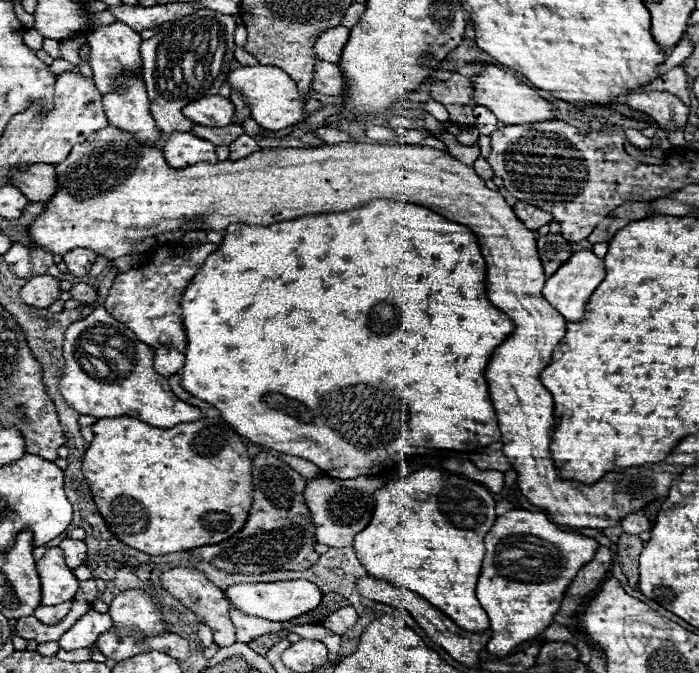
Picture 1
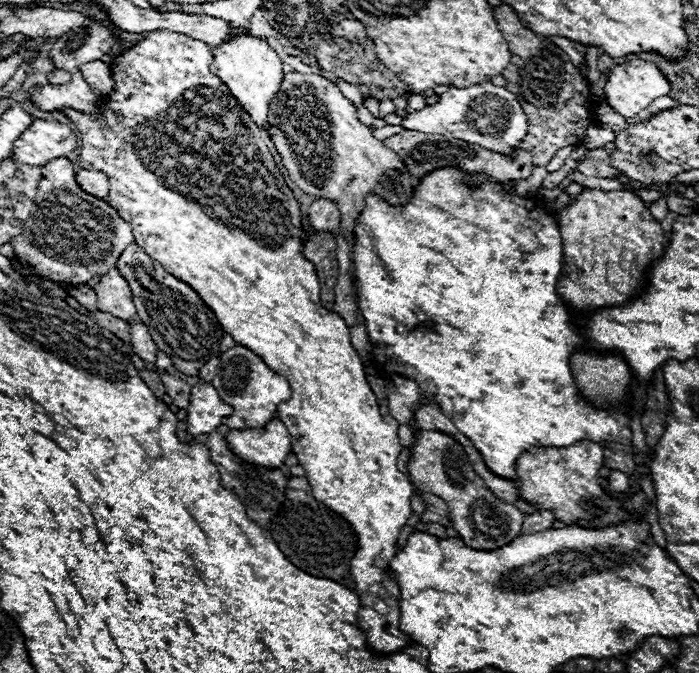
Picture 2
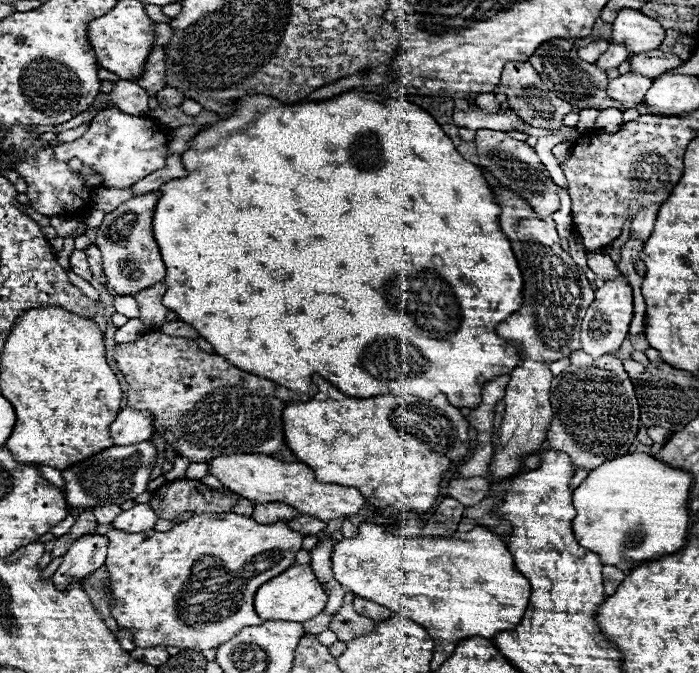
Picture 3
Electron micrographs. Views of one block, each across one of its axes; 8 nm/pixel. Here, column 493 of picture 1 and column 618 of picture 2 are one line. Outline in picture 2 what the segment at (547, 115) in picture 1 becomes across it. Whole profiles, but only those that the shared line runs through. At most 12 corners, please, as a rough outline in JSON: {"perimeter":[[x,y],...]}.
{"perimeter":[[656,62],[612,68],[606,102],[624,118],[638,116],[670,82]]}

